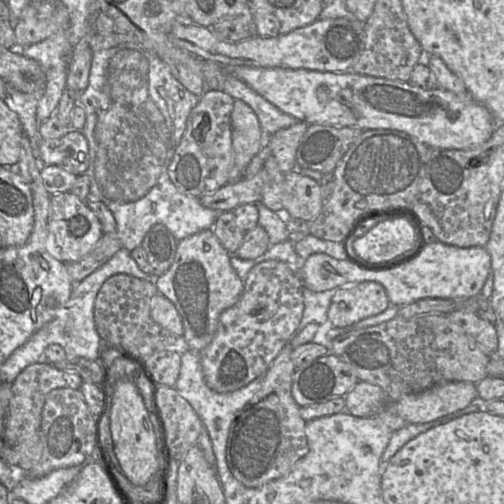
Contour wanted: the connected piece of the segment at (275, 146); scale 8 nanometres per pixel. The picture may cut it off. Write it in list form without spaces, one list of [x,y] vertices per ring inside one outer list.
[[[298,121],[294,125],[278,130],[270,136],[271,155],[276,159],[279,169],[289,173],[295,169],[296,153],[308,124]]]

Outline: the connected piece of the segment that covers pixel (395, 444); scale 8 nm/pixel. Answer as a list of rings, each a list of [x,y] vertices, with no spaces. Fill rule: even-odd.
[[[475,401],[466,408],[441,417],[437,420],[421,424],[407,424],[401,429],[394,431],[385,451],[382,454],[381,469],[383,465],[388,464],[389,460],[396,454],[399,449],[401,449],[407,442],[414,439],[421,433],[424,433],[431,428],[445,424],[466,414],[480,411],[481,409],[484,409],[482,403]]]

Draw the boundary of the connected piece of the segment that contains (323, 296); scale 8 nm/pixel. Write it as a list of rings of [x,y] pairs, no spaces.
[[[304,287],[304,311],[298,330],[303,329],[310,323],[320,325],[312,342],[325,346],[329,353],[331,344],[327,340],[327,333],[334,327],[328,319],[328,310],[336,289],[330,289],[323,292],[314,292]]]

